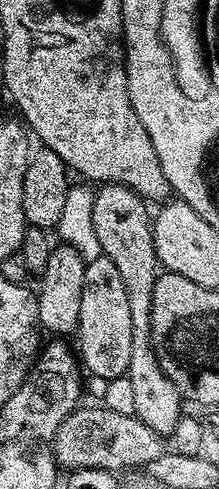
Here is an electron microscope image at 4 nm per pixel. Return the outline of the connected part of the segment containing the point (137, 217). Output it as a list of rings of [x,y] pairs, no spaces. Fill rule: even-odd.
[[[102,183],[95,192],[92,222],[101,254],[119,269],[131,311],[131,359],[127,374],[135,392],[135,415],[157,435],[169,437],[183,414],[183,400],[163,373],[151,341],[151,293],[155,293],[159,274],[151,211],[148,211],[146,200],[122,183]]]

